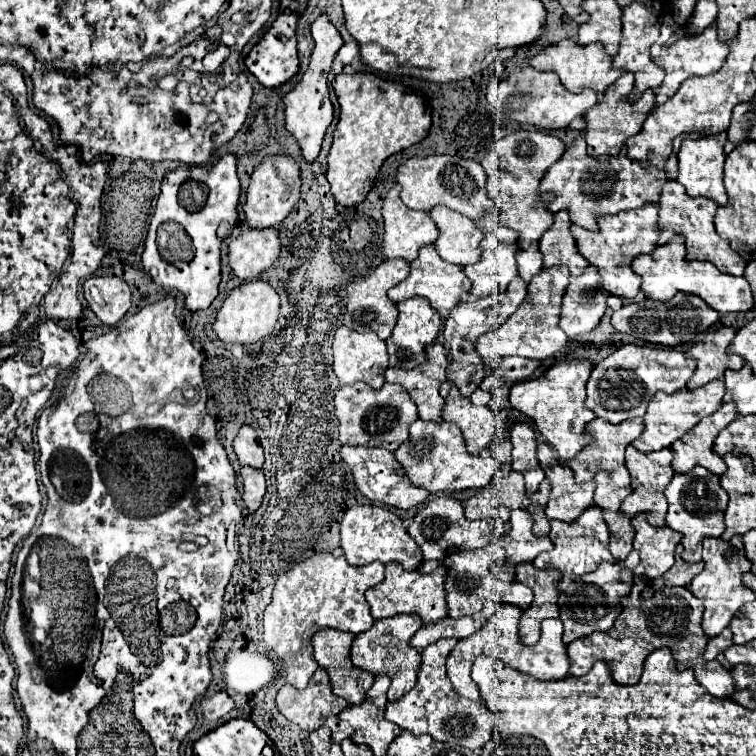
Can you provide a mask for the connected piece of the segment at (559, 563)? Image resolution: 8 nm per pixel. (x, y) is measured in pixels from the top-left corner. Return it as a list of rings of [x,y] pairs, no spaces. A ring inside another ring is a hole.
[[[589,507],[587,511],[583,511],[581,517],[573,525],[567,525],[567,523],[561,523],[561,521],[551,521],[549,539],[553,541],[553,551],[537,555],[533,565],[535,565],[535,569],[557,569],[557,571],[561,571],[559,591],[565,591],[581,575],[597,569],[597,565],[601,561],[615,561],[611,557],[609,549],[607,549],[609,529],[603,521],[603,511],[597,509],[597,507]]]

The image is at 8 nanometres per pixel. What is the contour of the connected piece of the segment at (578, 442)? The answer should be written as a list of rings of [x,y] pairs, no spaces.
[[[587,361],[557,363],[547,369],[543,377],[523,381],[511,387],[511,405],[535,423],[537,431],[559,453],[561,459],[573,459],[575,453],[591,441],[591,437],[585,435],[585,425],[595,417],[593,411],[585,409],[585,383],[589,375],[591,365]]]

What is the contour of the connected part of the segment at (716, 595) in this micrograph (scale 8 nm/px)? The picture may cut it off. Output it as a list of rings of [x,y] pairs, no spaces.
[[[733,537],[731,541],[723,541],[723,539],[705,539],[703,541],[703,563],[705,569],[693,577],[693,581],[689,583],[689,591],[695,593],[697,599],[701,599],[705,603],[705,613],[703,613],[703,633],[713,639],[717,635],[721,635],[721,631],[725,627],[729,627],[733,615],[737,613],[737,609],[741,609],[745,603],[753,601],[753,591],[743,587],[741,577],[745,571],[751,569],[751,563],[747,561],[745,553],[743,553],[743,543],[741,537]]]

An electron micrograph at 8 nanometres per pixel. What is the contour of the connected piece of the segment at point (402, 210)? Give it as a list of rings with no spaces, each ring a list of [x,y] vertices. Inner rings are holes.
[[[393,185],[385,197],[383,203],[383,219],[385,219],[385,233],[383,233],[383,255],[385,259],[405,259],[405,261],[413,261],[419,253],[419,249],[423,245],[431,245],[435,243],[435,239],[439,237],[439,229],[437,225],[429,219],[429,213],[425,211],[413,211],[407,205],[403,205],[401,197],[399,197],[401,187]]]

